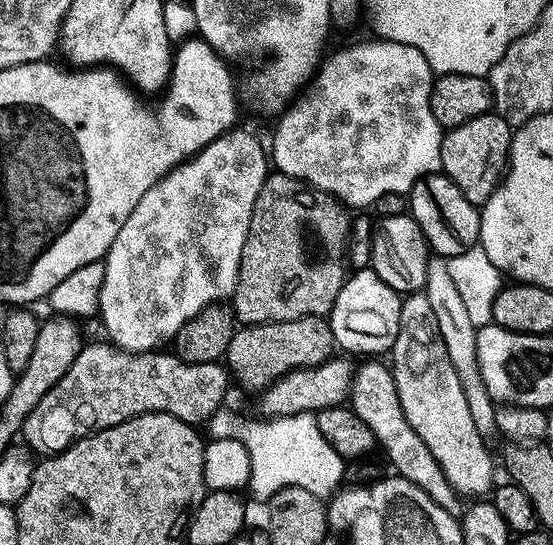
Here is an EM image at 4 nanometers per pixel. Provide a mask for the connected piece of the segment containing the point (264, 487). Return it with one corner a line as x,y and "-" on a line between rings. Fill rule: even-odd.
220,407
212,414
209,428
210,436
232,437
241,443
245,443
245,451
249,451
249,463
251,464
251,480
249,482
250,492
255,492
263,500
263,503
270,502
271,497
277,491
281,491
290,485
305,487
305,491
313,491
313,495
327,499
340,488
339,480
343,477
343,468
345,462
329,443
321,435
321,431
315,422
315,413
298,413
292,417
276,417
274,419
254,419
255,421
246,421
243,417
238,417
235,413
230,413
227,407

